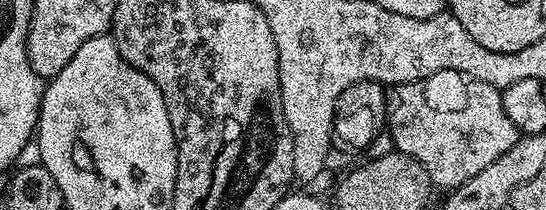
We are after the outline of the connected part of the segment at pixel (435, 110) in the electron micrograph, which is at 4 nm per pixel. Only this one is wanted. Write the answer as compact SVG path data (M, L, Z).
M439 71L413 83L399 84L395 91L386 116L386 131L392 134L391 146L403 155L417 159L437 188L461 187L474 177L474 173L482 173L486 165L498 161L498 157L502 157L502 153L510 150L517 141L514 121L504 112L501 88L469 79L461 71Z

